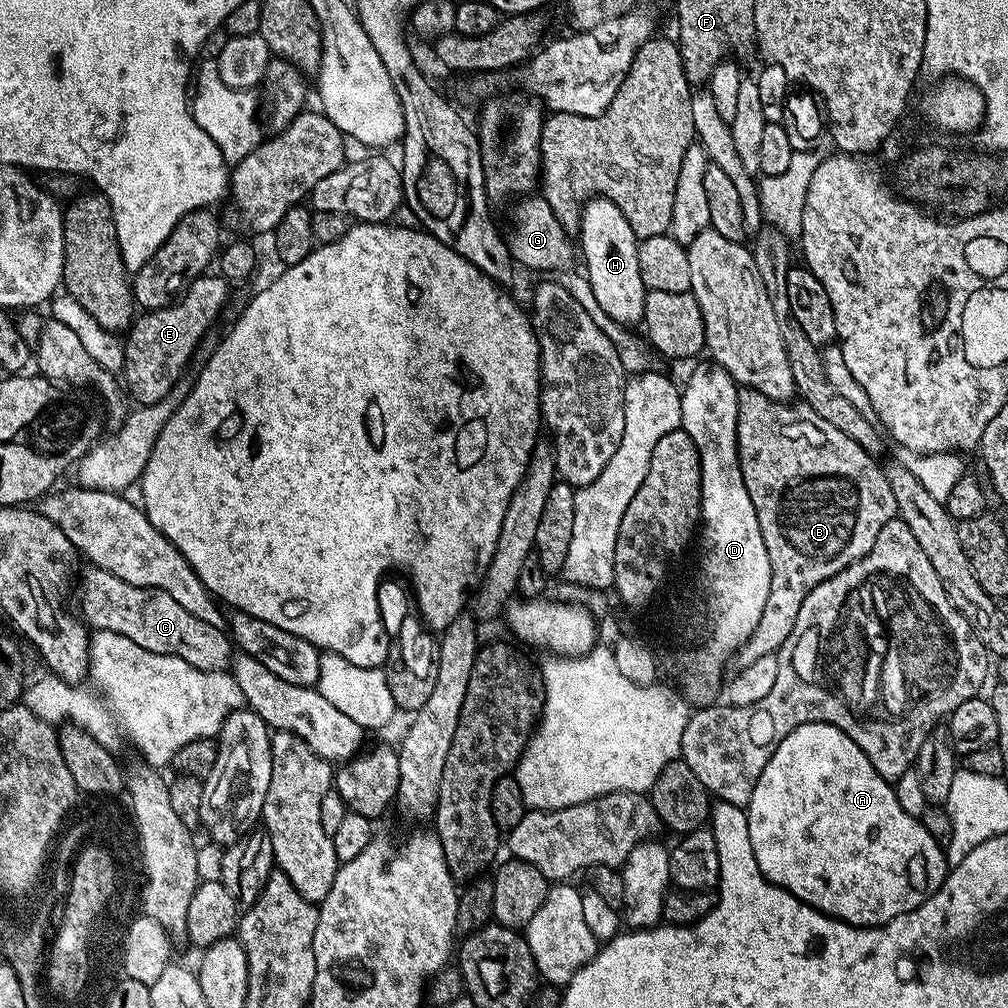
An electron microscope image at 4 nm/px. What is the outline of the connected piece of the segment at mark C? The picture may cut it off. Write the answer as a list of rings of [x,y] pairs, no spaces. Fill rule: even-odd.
[[[88,566],[84,577],[80,580],[80,612],[85,625],[97,632],[113,632],[130,638],[142,650],[150,650],[159,656],[177,656],[190,666],[207,672],[223,672],[231,665],[234,659],[234,644],[229,633],[224,628],[210,626],[210,622],[202,622],[202,618],[194,618],[190,610],[181,606],[175,598],[170,598],[166,590],[157,588],[143,588],[142,586],[130,586],[130,582],[122,582],[122,578],[114,578],[106,570],[95,566]]]

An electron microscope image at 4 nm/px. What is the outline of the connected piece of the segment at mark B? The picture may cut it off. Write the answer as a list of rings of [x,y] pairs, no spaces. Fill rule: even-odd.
[[[741,387],[738,391],[738,418],[736,419],[736,449],[740,455],[742,478],[754,502],[758,514],[758,526],[766,542],[766,554],[770,554],[772,577],[770,598],[766,598],[766,610],[754,629],[754,634],[736,651],[736,668],[750,666],[757,658],[771,652],[777,653],[790,638],[794,622],[798,622],[798,610],[806,602],[806,594],[814,590],[826,578],[841,572],[855,560],[860,560],[874,546],[882,526],[897,519],[894,490],[886,478],[877,457],[868,452],[854,438],[846,438],[842,430],[820,423],[818,414],[807,406],[791,408],[791,403],[772,400],[753,388]]]

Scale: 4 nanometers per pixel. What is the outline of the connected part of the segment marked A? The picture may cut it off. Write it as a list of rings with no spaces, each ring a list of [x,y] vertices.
[[[803,724],[794,729],[774,750],[770,762],[766,762],[766,770],[762,770],[762,778],[754,786],[754,794],[750,798],[748,807],[748,821],[750,822],[750,846],[754,850],[754,858],[758,858],[758,870],[771,884],[777,884],[779,888],[785,888],[794,898],[806,902],[810,907],[819,912],[825,912],[835,920],[844,920],[848,924],[856,924],[859,928],[875,928],[889,924],[894,918],[898,918],[907,912],[914,912],[926,898],[930,898],[942,886],[945,876],[950,871],[950,865],[946,859],[945,849],[926,830],[926,826],[917,817],[906,814],[902,805],[898,803],[895,787],[862,754],[858,742],[844,733],[843,728],[837,724]]]

